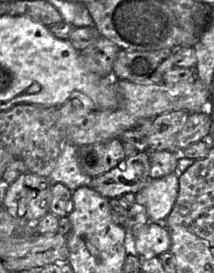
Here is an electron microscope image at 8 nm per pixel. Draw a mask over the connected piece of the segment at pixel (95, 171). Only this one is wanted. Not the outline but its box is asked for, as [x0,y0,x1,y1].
[78,138,126,178]

